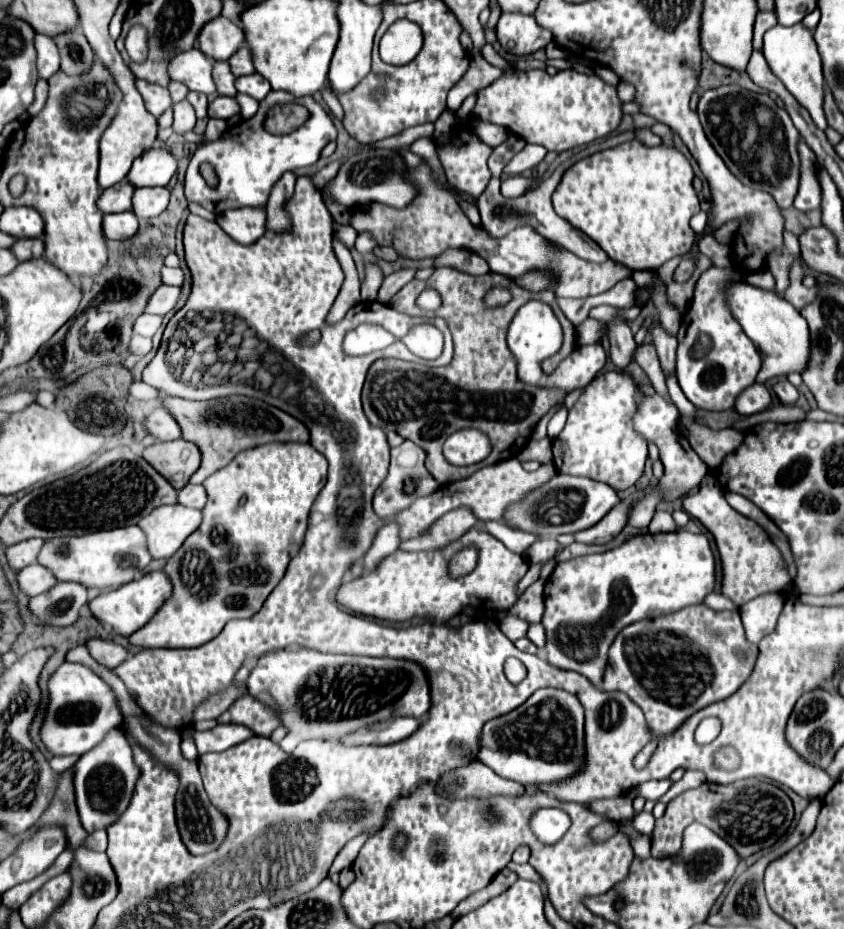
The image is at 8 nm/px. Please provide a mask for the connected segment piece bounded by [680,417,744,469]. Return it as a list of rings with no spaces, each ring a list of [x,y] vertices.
[[[680,417],[680,427],[684,429],[682,435],[688,439],[690,447],[710,469],[716,469],[722,463],[722,459],[742,443],[744,437],[740,431],[734,429],[714,431],[706,425],[696,423],[690,417]]]

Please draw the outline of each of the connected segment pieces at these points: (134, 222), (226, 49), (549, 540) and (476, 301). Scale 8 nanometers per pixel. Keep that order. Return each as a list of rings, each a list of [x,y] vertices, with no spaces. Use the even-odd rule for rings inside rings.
[[[132,211],[104,215],[104,237],[124,241],[138,231],[138,219]]]
[[[220,15],[200,31],[198,49],[216,61],[228,61],[228,57],[232,57],[242,43],[244,31],[234,21],[228,21]]]
[[[546,537],[546,539],[538,539],[538,541],[534,541],[528,549],[526,549],[526,553],[524,553],[524,557],[532,563],[540,563],[540,561],[544,561],[544,559],[552,559],[558,551],[562,549],[562,545],[554,539],[554,537]]]
[[[436,269],[426,281],[412,279],[410,283],[406,283],[388,303],[392,309],[408,315],[444,317],[454,339],[454,359],[446,367],[430,369],[408,361],[378,359],[370,365],[362,389],[362,405],[368,421],[384,431],[394,429],[404,439],[410,439],[418,447],[422,447],[426,451],[426,469],[432,473],[438,485],[468,479],[472,473],[486,465],[494,465],[496,461],[516,457],[530,439],[536,423],[550,411],[552,405],[556,405],[564,397],[564,393],[560,393],[558,389],[530,387],[522,383],[516,375],[516,359],[506,345],[506,333],[520,305],[524,305],[530,299],[550,301],[550,307],[564,329],[564,351],[558,351],[542,363],[543,371],[552,373],[558,367],[558,363],[576,347],[574,325],[560,311],[552,291],[528,293],[526,289],[518,287],[510,277],[496,273],[470,277],[454,269]],[[498,285],[506,285],[512,293],[512,299],[506,305],[498,307],[484,305],[484,295]],[[426,287],[434,287],[442,297],[442,305],[436,311],[424,311],[416,305],[418,295]],[[458,429],[480,429],[492,443],[490,455],[484,461],[470,467],[450,465],[442,455],[442,445],[444,439]]]

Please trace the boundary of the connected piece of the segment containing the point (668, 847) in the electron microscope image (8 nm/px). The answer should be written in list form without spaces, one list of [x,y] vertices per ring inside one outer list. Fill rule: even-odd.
[[[744,779],[734,781],[730,785],[704,783],[698,789],[684,791],[674,797],[666,813],[656,819],[656,827],[652,831],[652,857],[672,857],[680,853],[682,847],[682,831],[690,823],[702,823],[724,837],[740,857],[748,857],[762,849],[772,847],[790,827],[794,819],[794,809],[790,797],[776,785],[760,779]]]

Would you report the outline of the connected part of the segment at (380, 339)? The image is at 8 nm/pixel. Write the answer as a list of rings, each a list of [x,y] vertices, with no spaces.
[[[360,325],[346,335],[344,351],[348,355],[364,355],[364,353],[370,353],[376,349],[384,349],[390,343],[394,343],[394,337],[390,333],[386,333],[383,327]]]

